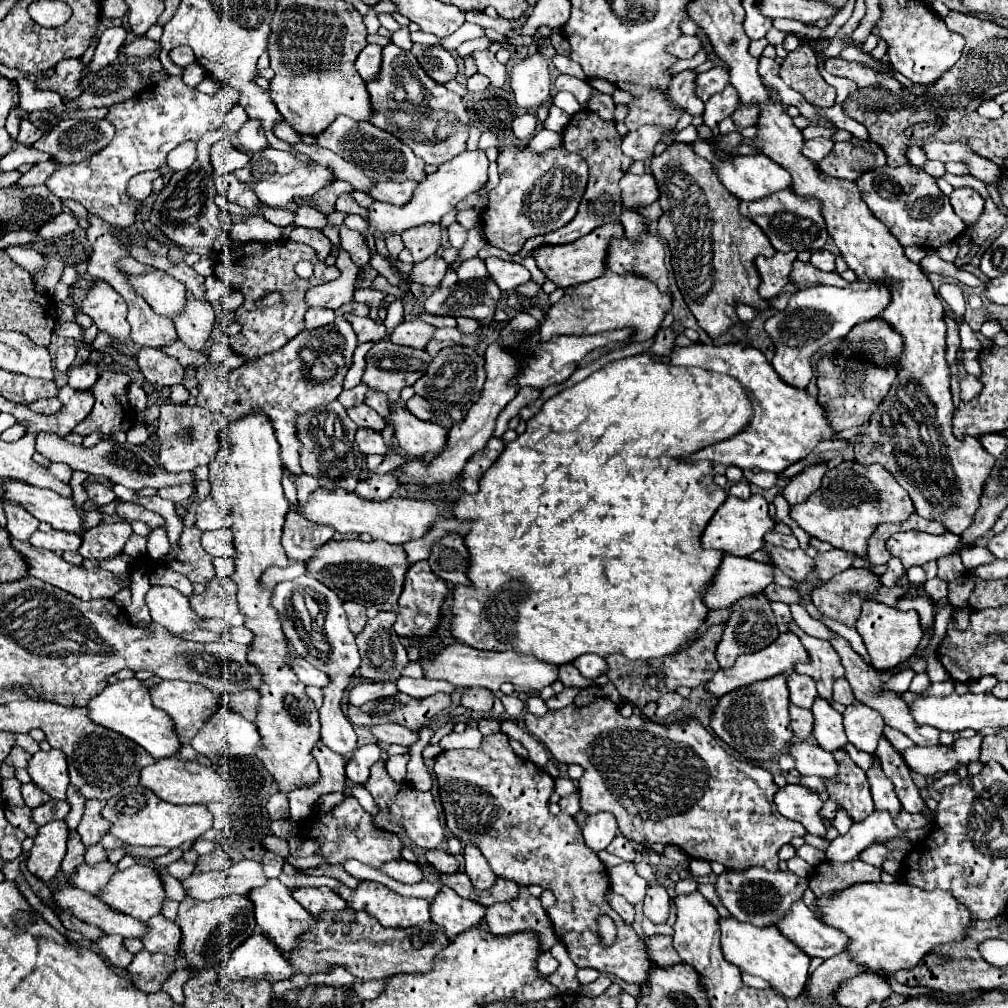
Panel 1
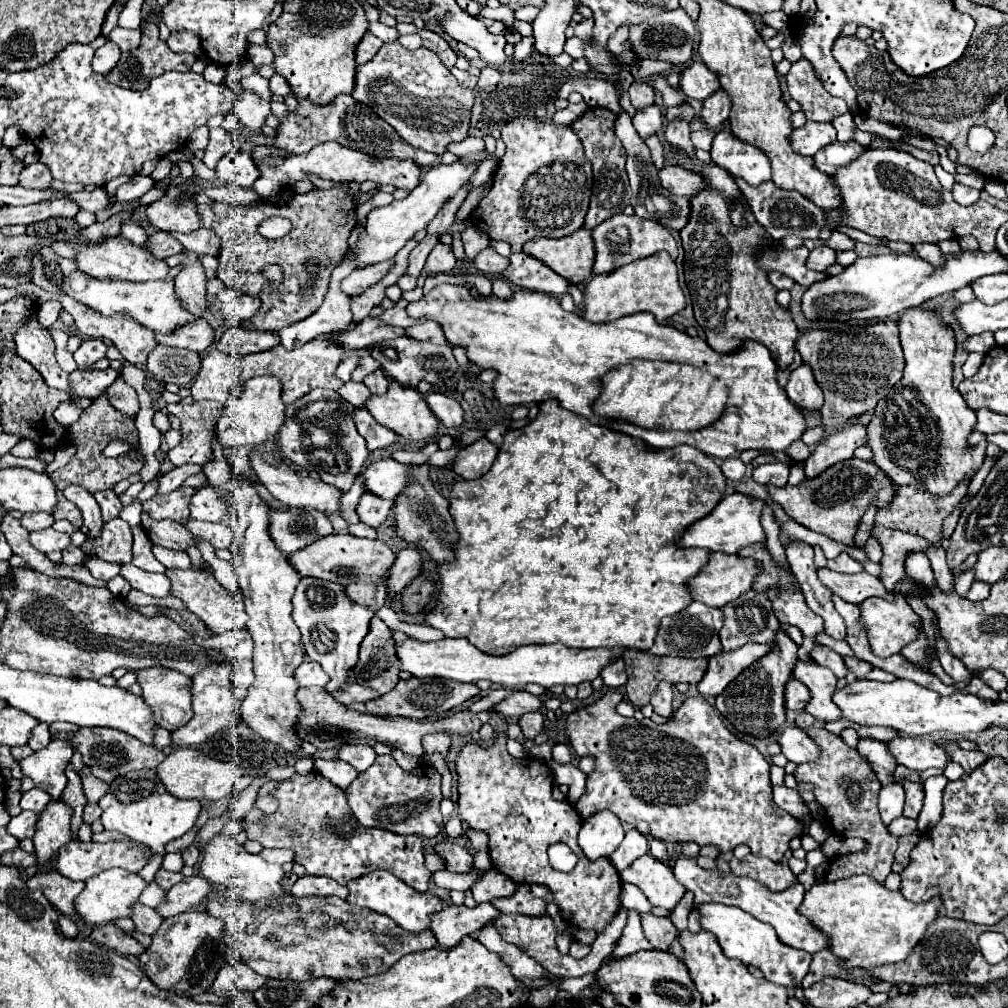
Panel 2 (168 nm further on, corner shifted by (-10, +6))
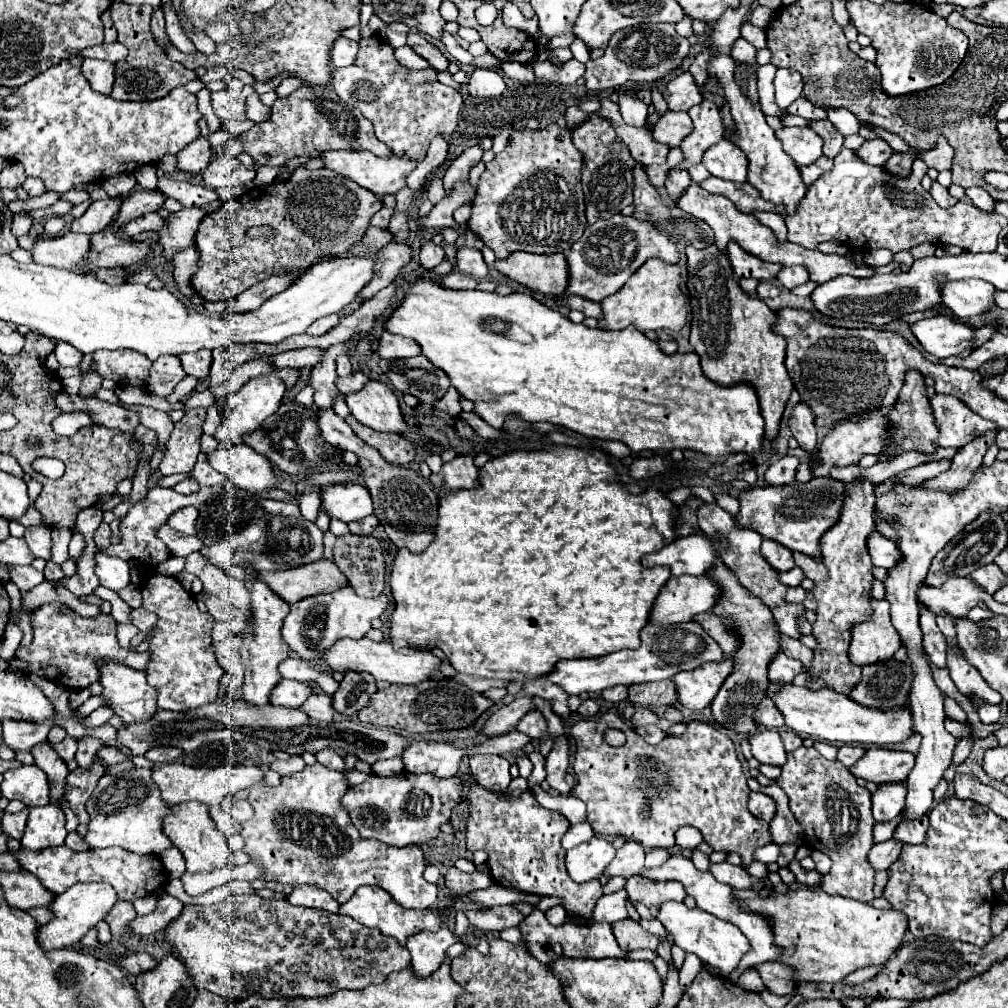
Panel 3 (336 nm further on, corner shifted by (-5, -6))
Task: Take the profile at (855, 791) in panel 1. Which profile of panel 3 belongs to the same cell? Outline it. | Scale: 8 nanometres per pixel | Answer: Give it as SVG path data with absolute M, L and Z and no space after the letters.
M800 746L788 752L788 762L782 766L782 774L776 784L786 792L792 814L804 826L804 842L812 850L828 854L834 862L830 872L822 878L822 890L860 902L870 902L874 898L876 874L868 862L868 852L874 846L870 792L864 786L858 786L856 776L844 764L822 758L814 746Z

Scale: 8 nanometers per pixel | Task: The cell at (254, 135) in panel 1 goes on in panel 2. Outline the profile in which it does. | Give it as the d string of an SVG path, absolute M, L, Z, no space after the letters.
M239 82L235 84L227 84L233 92L237 92L237 102L235 102L235 112L239 116L239 120L243 122L243 126L247 126L251 132L261 132L265 118L271 114L269 102L259 98L255 92L245 90Z

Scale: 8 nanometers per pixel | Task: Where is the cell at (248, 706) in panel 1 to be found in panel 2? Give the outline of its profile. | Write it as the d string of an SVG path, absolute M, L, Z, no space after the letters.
M241 660L233 664L233 692L237 698L243 698L247 694L247 688L251 686L253 672L251 672L251 660Z

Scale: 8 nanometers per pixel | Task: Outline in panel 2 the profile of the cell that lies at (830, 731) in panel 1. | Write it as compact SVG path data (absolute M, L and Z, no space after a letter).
M797 660L791 674L811 692L811 700L805 706L811 716L815 716L819 722L839 720L839 708L831 700L831 692L835 692L837 686L837 676L829 668L823 668L813 660Z

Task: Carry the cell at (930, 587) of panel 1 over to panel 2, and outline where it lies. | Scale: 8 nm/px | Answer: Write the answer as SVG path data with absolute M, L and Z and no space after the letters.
M974 581L971 589L967 593L966 598L968 600L977 602L982 601L989 597L991 586L983 582Z

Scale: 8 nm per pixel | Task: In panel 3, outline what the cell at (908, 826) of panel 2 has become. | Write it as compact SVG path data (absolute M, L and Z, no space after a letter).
M890 838L886 842L874 844L874 848L868 854L868 860L874 866L874 870L882 870L882 868L888 868L898 858L900 850L902 850L902 844L898 844L894 838Z

